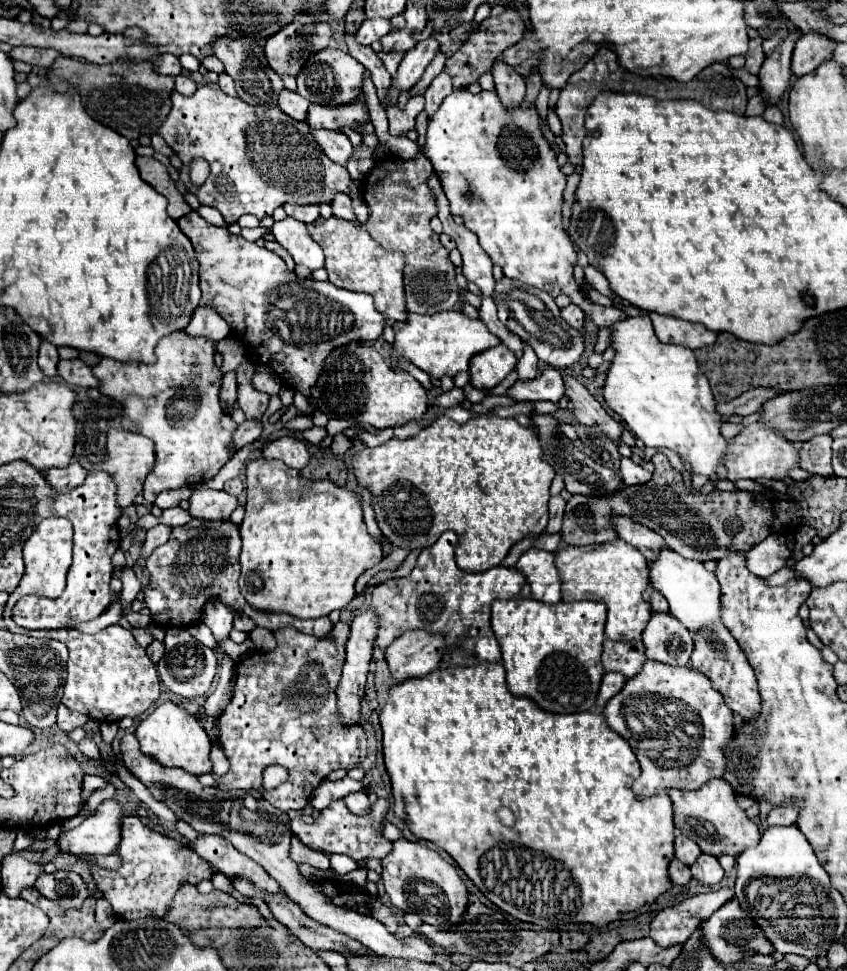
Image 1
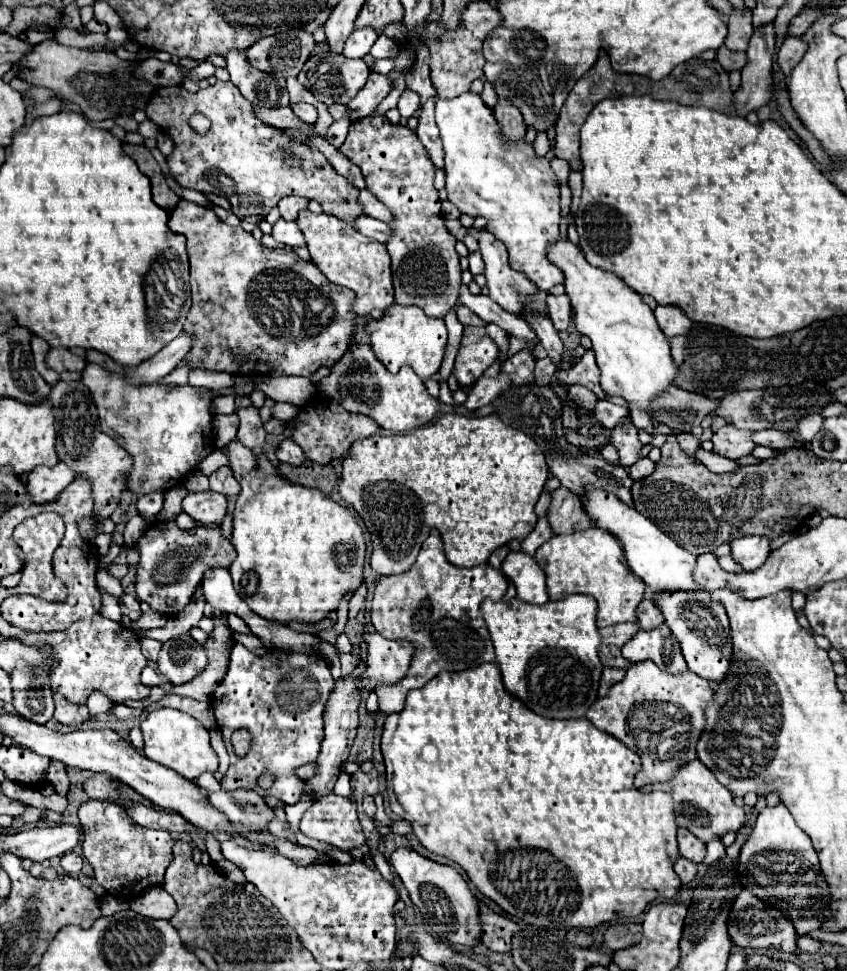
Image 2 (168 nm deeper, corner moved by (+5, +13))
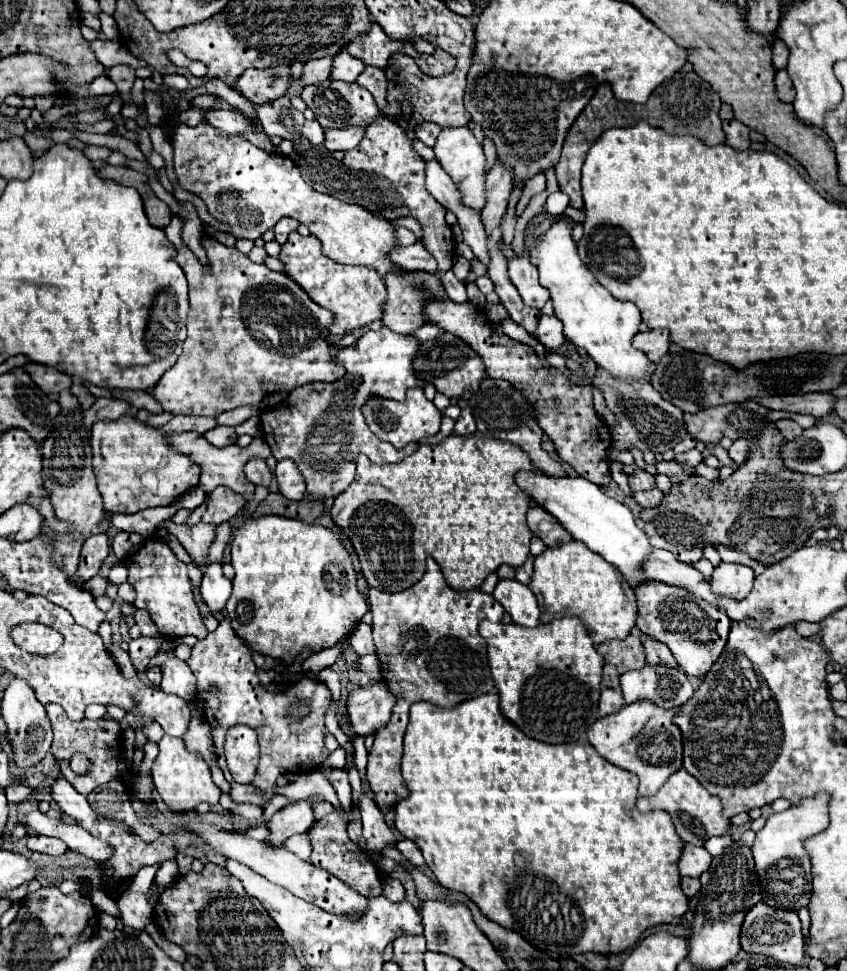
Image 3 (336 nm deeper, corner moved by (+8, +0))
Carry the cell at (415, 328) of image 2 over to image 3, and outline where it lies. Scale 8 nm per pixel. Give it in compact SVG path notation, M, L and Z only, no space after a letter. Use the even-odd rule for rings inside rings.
M382 326L380 330L368 330L356 340L356 344L342 348L336 354L334 360L342 362L342 366L346 368L346 374L342 380L336 380L330 384L300 386L298 390L292 390L284 402L270 406L262 414L262 436L270 444L274 458L276 460L292 458L296 462L298 470L302 472L302 476L306 480L308 494L312 498L336 498L342 490L346 490L346 486L354 480L354 470L356 470L354 460L358 454L366 454L372 462L384 464L384 462L404 460L406 456L410 456L414 452L414 446L410 450L406 450L406 448L398 450L398 448L382 442L378 436L374 436L374 432L368 430L360 408L362 408L362 402L366 402L366 398L370 394L378 394L378 396L394 398L394 400L404 400L408 388L420 386L422 380L418 378L418 372L412 366L418 350L420 350L420 340L416 336L396 334L386 326Z

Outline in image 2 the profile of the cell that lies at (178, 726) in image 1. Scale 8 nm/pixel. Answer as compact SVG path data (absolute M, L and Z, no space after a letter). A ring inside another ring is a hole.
M157 709L151 711L145 721L141 721L141 731L145 737L143 753L151 761L173 769L187 779L197 779L205 771L217 771L217 755L209 743L209 731L197 719L177 709Z

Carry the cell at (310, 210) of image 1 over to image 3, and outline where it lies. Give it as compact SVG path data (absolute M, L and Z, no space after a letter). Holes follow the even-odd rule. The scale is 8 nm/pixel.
M282 218L276 226L274 226L274 232L276 232L276 242L280 242L280 244L284 244L286 242L286 238L288 238L288 234L292 232L292 230L296 230L298 228L298 220L296 218Z

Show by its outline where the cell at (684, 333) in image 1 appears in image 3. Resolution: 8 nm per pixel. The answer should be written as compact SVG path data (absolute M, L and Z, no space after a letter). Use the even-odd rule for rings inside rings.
M668 330L638 332L634 336L634 346L644 350L652 362L658 362L670 348L670 332Z

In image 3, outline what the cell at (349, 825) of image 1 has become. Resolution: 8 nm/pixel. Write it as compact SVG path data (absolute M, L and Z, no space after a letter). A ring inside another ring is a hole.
M323 766L322 772L332 782L334 788L336 788L336 794L342 808L334 810L332 814L328 814L328 816L324 816L320 820L316 820L312 824L312 828L308 830L310 844L312 844L310 862L314 866L320 866L320 868L328 870L330 874L334 874L336 878L340 878L342 882L346 882L350 888L354 888L362 896L378 896L382 892L382 886L380 886L382 880L380 880L380 874L378 874L376 866L366 858L366 854L346 834L346 826L348 826L348 818L346 816L348 816L348 812L350 812L352 807L352 788L347 770Z

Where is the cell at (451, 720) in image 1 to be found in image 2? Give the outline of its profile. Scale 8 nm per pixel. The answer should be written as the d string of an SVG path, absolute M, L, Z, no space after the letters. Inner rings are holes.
M485 663L461 673L443 671L425 687L409 691L405 709L385 719L381 751L387 767L387 787L391 795L395 795L391 811L413 825L413 833L427 851L447 857L459 867L463 867L471 883L485 897L495 901L505 913L519 917L521 923L547 929L567 929L567 927L595 929L601 923L610 923L616 919L616 915L626 919L639 917L649 903L653 903L655 899L673 899L681 887L681 881L673 871L673 865L679 857L675 839L677 825L673 815L673 799L669 797L669 793L663 791L641 793L639 789L635 789L633 779L641 769L639 755L629 751L629 747L625 747L615 737L599 731L589 719L557 721L557 719L545 719L525 709L525 705L517 697L505 691L499 667L495 663ZM501 849L549 849L549 855L497 855L501 853Z

